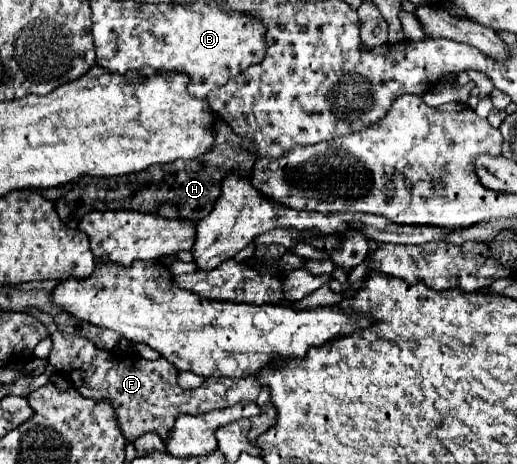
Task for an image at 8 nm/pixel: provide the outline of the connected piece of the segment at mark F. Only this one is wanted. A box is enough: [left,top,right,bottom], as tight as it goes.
[48,331,260,441]

